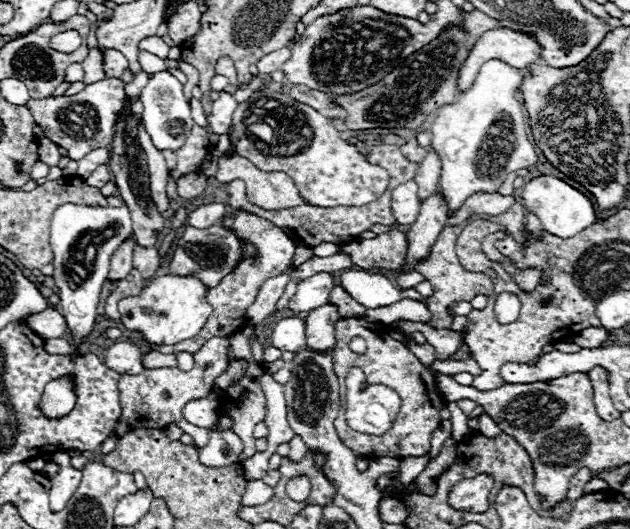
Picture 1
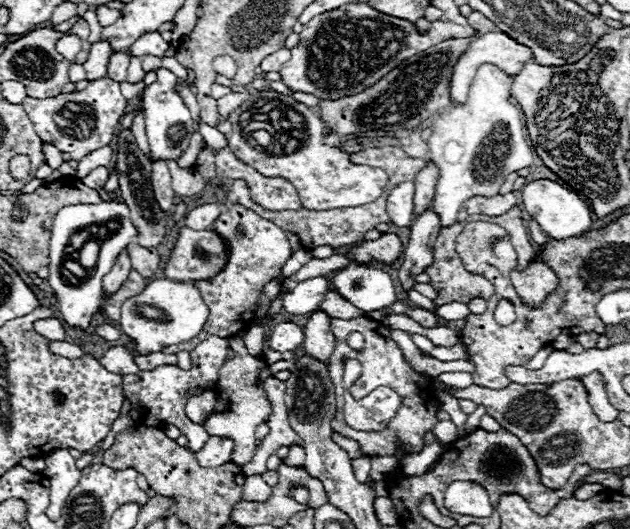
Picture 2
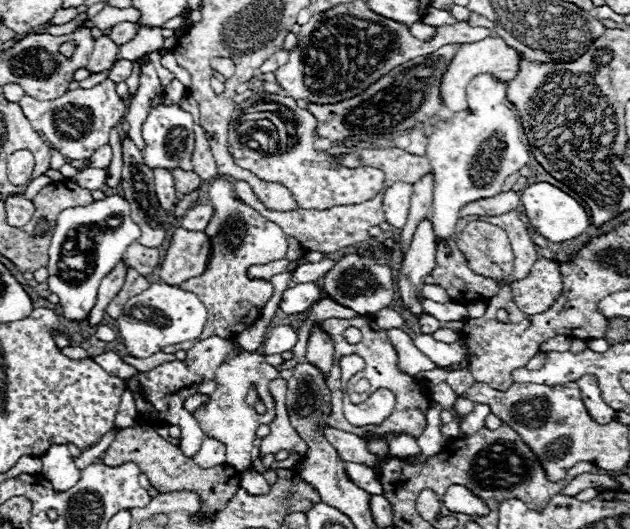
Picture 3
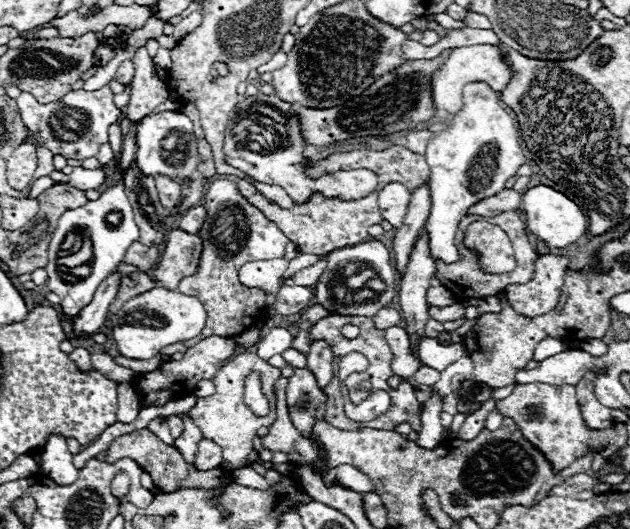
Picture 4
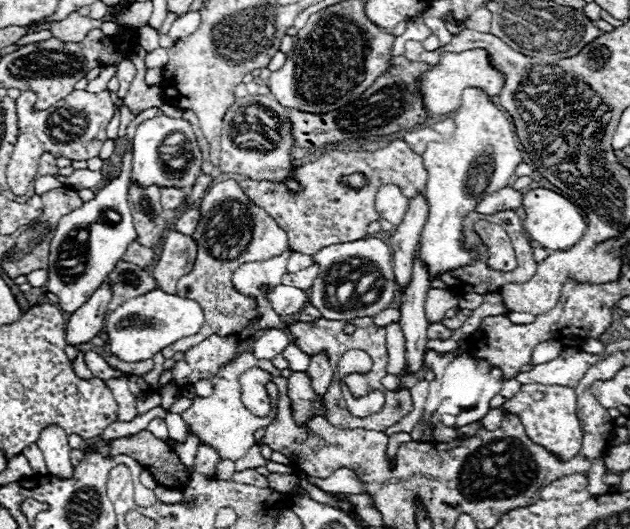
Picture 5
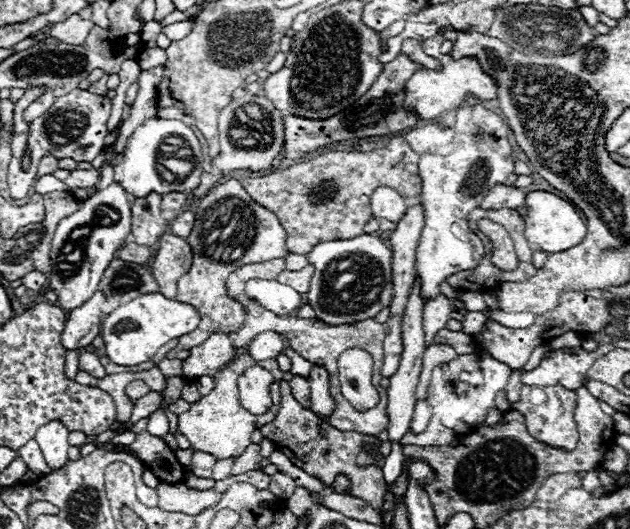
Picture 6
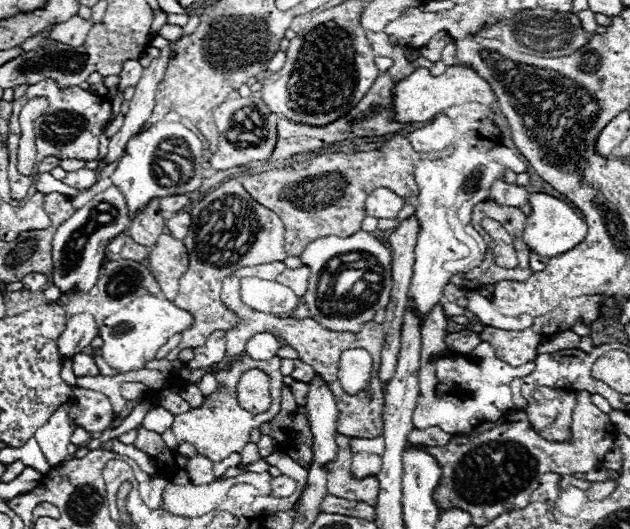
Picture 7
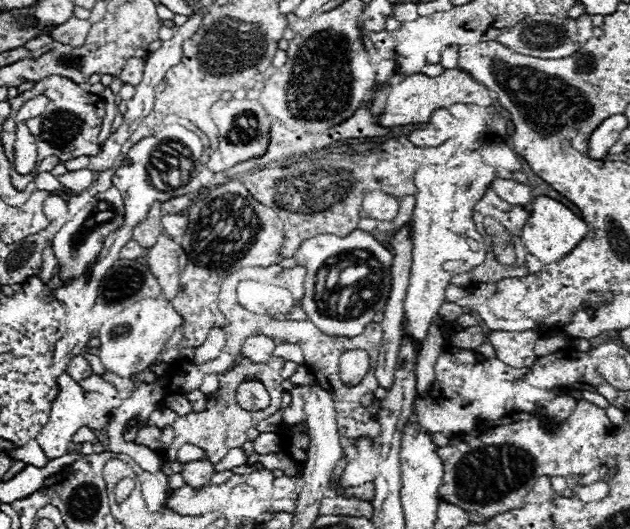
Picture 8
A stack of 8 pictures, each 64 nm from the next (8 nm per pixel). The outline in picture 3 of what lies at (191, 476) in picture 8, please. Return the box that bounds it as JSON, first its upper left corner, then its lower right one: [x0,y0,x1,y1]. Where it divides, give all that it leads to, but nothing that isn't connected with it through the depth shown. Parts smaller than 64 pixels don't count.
[194,438,226,468]

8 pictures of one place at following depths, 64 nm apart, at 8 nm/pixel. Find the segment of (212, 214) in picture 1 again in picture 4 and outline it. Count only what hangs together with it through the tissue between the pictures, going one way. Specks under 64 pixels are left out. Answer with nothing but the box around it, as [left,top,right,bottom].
[178,206,206,234]

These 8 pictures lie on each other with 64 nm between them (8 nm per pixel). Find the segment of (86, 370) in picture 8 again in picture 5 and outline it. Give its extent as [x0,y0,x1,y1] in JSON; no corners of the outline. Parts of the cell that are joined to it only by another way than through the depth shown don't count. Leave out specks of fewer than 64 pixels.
[84,352,120,380]

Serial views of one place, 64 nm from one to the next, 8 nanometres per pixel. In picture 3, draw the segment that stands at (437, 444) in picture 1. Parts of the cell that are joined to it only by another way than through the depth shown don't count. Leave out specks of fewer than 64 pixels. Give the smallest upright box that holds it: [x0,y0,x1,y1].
[440,417,460,438]

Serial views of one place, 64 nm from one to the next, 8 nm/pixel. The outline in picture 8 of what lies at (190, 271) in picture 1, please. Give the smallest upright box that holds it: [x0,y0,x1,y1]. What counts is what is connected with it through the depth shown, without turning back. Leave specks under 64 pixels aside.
[146,234,186,300]

